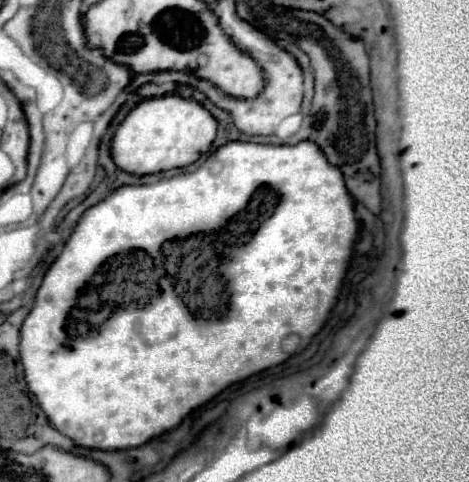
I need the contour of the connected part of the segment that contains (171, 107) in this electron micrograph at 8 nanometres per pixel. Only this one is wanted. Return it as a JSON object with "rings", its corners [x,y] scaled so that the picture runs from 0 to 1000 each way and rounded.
{"rings":[[[348,197],[301,210],[254,259],[237,297],[237,322],[254,351],[284,363],[322,363],[416,338],[450,309],[463,276],[458,243],[416,205]]]}

